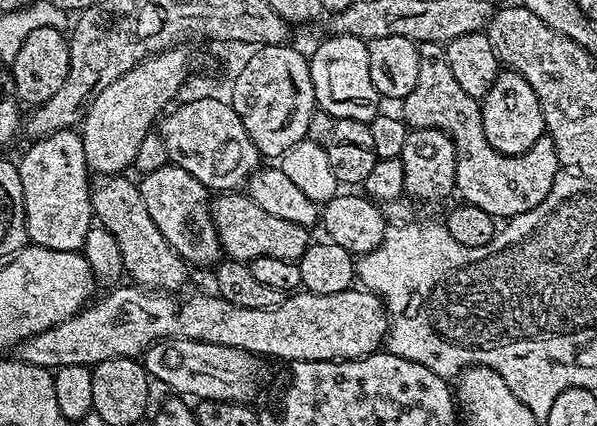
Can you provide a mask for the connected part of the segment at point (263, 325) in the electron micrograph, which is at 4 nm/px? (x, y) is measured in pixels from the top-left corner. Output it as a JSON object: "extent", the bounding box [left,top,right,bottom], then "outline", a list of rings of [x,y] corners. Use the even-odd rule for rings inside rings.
{"extent":[19,284,388,372],"outline":[[[120,284],[109,289],[112,291],[105,298],[97,297],[70,320],[46,328],[46,332],[38,332],[38,336],[32,336],[20,343],[19,361],[41,366],[53,372],[59,366],[66,364],[93,367],[102,360],[139,359],[148,347],[155,342],[161,342],[164,338],[189,338],[199,342],[242,348],[264,360],[288,358],[289,363],[349,362],[352,358],[365,358],[367,354],[377,353],[385,345],[388,336],[388,311],[384,308],[383,298],[363,288],[334,292],[334,296],[293,292],[285,297],[282,304],[278,304],[278,308],[238,308],[219,294],[209,292],[209,294],[192,294],[172,310],[172,302],[168,299],[171,297],[167,293],[156,288],[141,288],[135,284],[124,285]]]}

